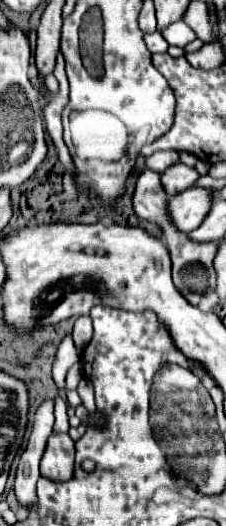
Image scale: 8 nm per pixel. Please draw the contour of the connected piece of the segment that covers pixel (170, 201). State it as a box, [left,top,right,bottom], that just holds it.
[167,186,209,232]

